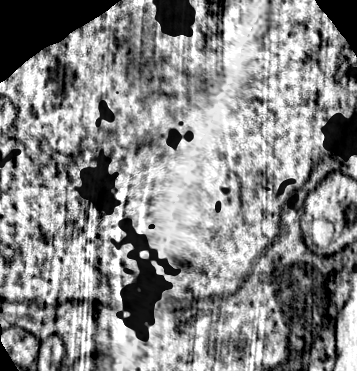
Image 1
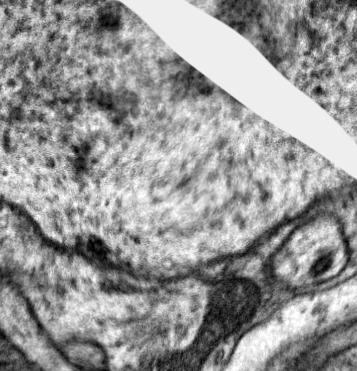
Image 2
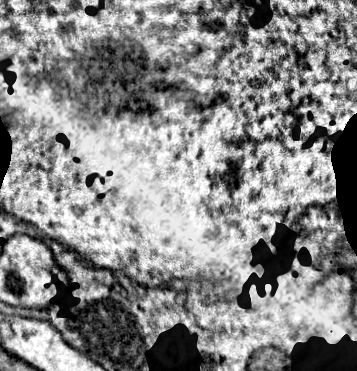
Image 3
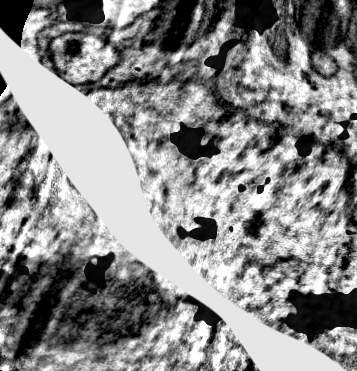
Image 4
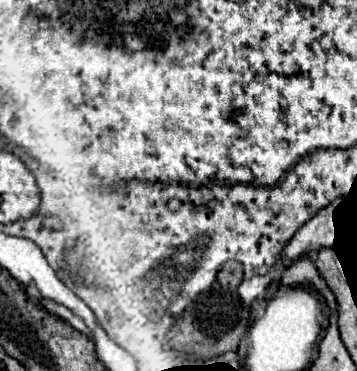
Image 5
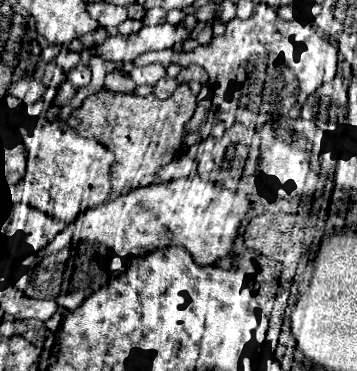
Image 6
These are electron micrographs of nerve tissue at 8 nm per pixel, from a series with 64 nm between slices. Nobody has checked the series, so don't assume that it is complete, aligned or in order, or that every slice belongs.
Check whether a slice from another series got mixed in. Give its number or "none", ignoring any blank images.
6

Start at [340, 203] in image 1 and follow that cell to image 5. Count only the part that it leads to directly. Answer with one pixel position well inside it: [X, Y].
[7, 194]

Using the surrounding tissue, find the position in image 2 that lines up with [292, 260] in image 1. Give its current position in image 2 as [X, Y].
[243, 275]

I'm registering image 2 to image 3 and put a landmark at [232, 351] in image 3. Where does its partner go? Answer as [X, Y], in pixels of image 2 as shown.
[119, 342]

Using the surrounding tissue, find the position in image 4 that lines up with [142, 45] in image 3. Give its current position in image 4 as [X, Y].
[106, 348]

